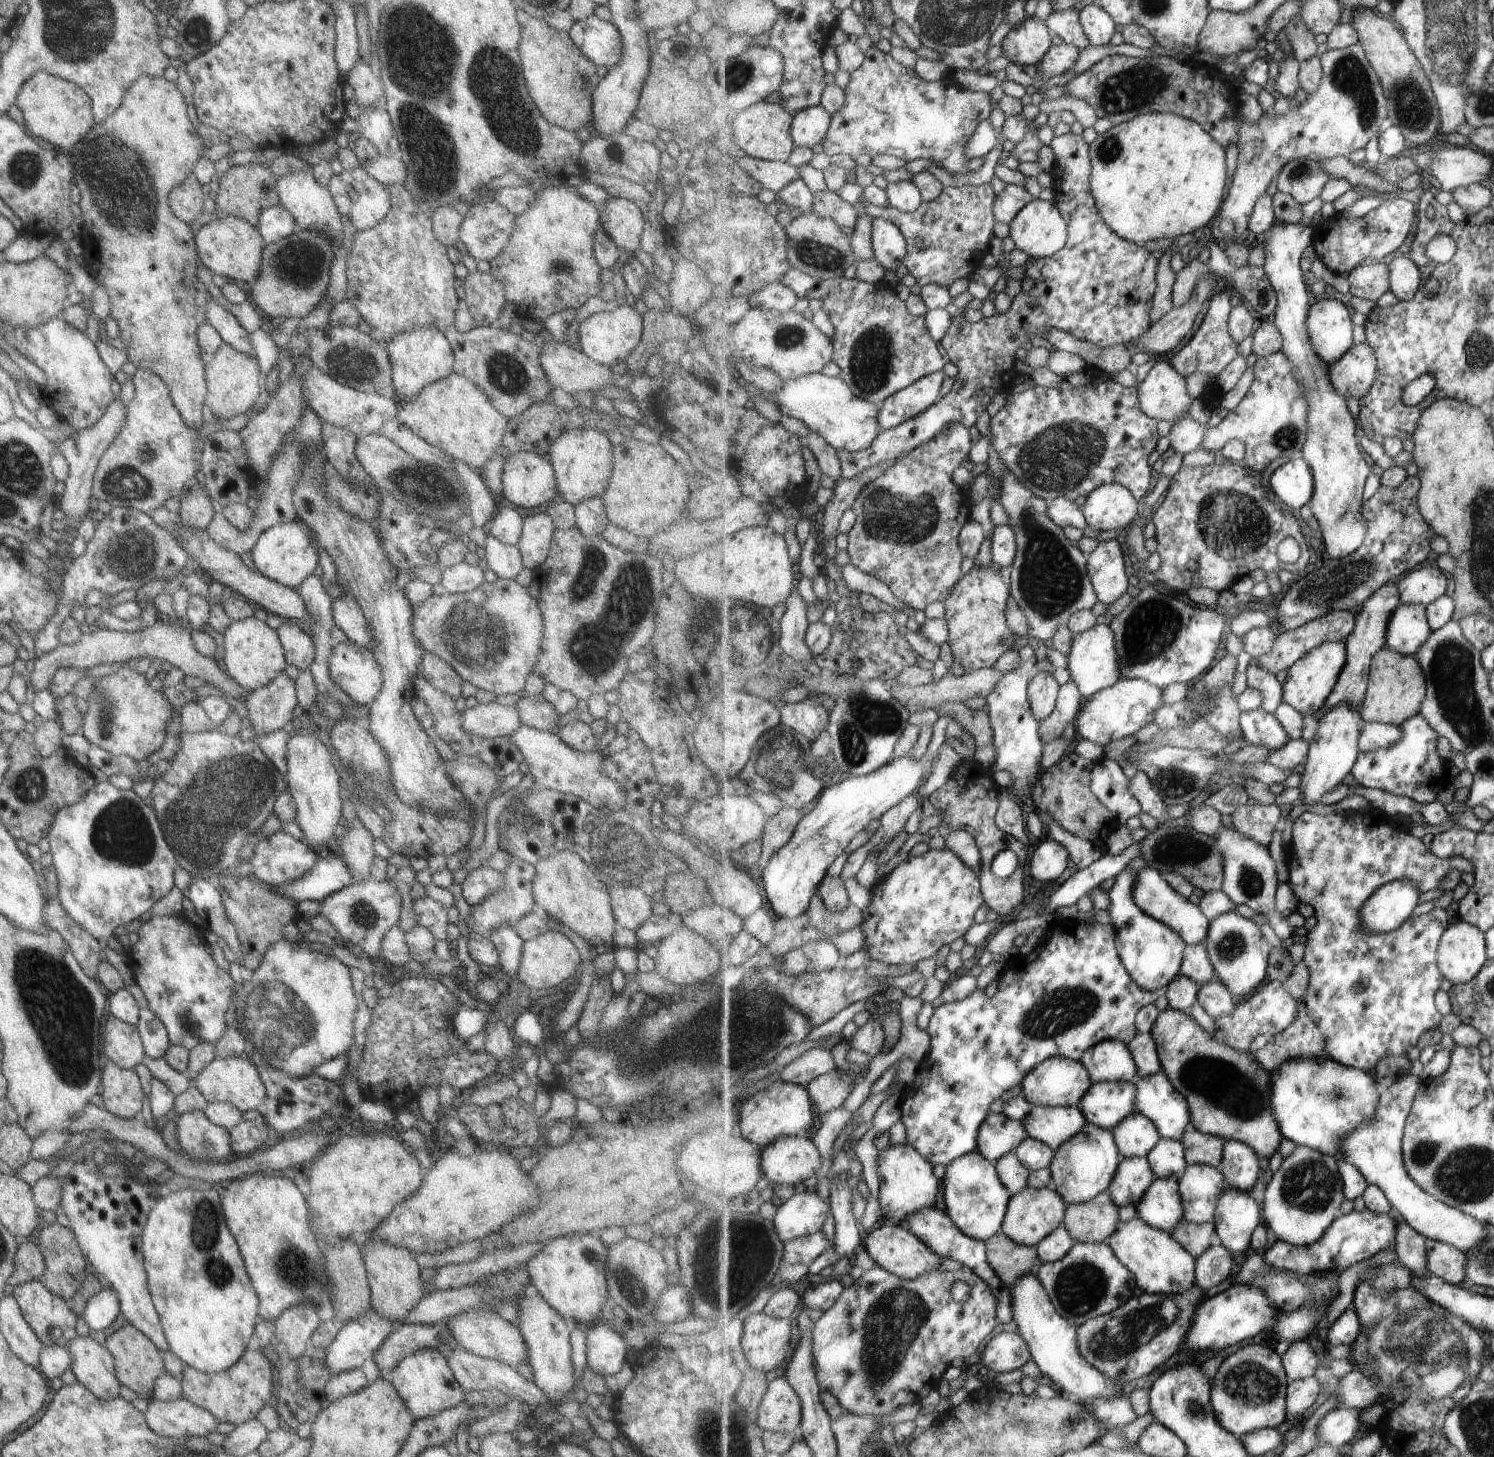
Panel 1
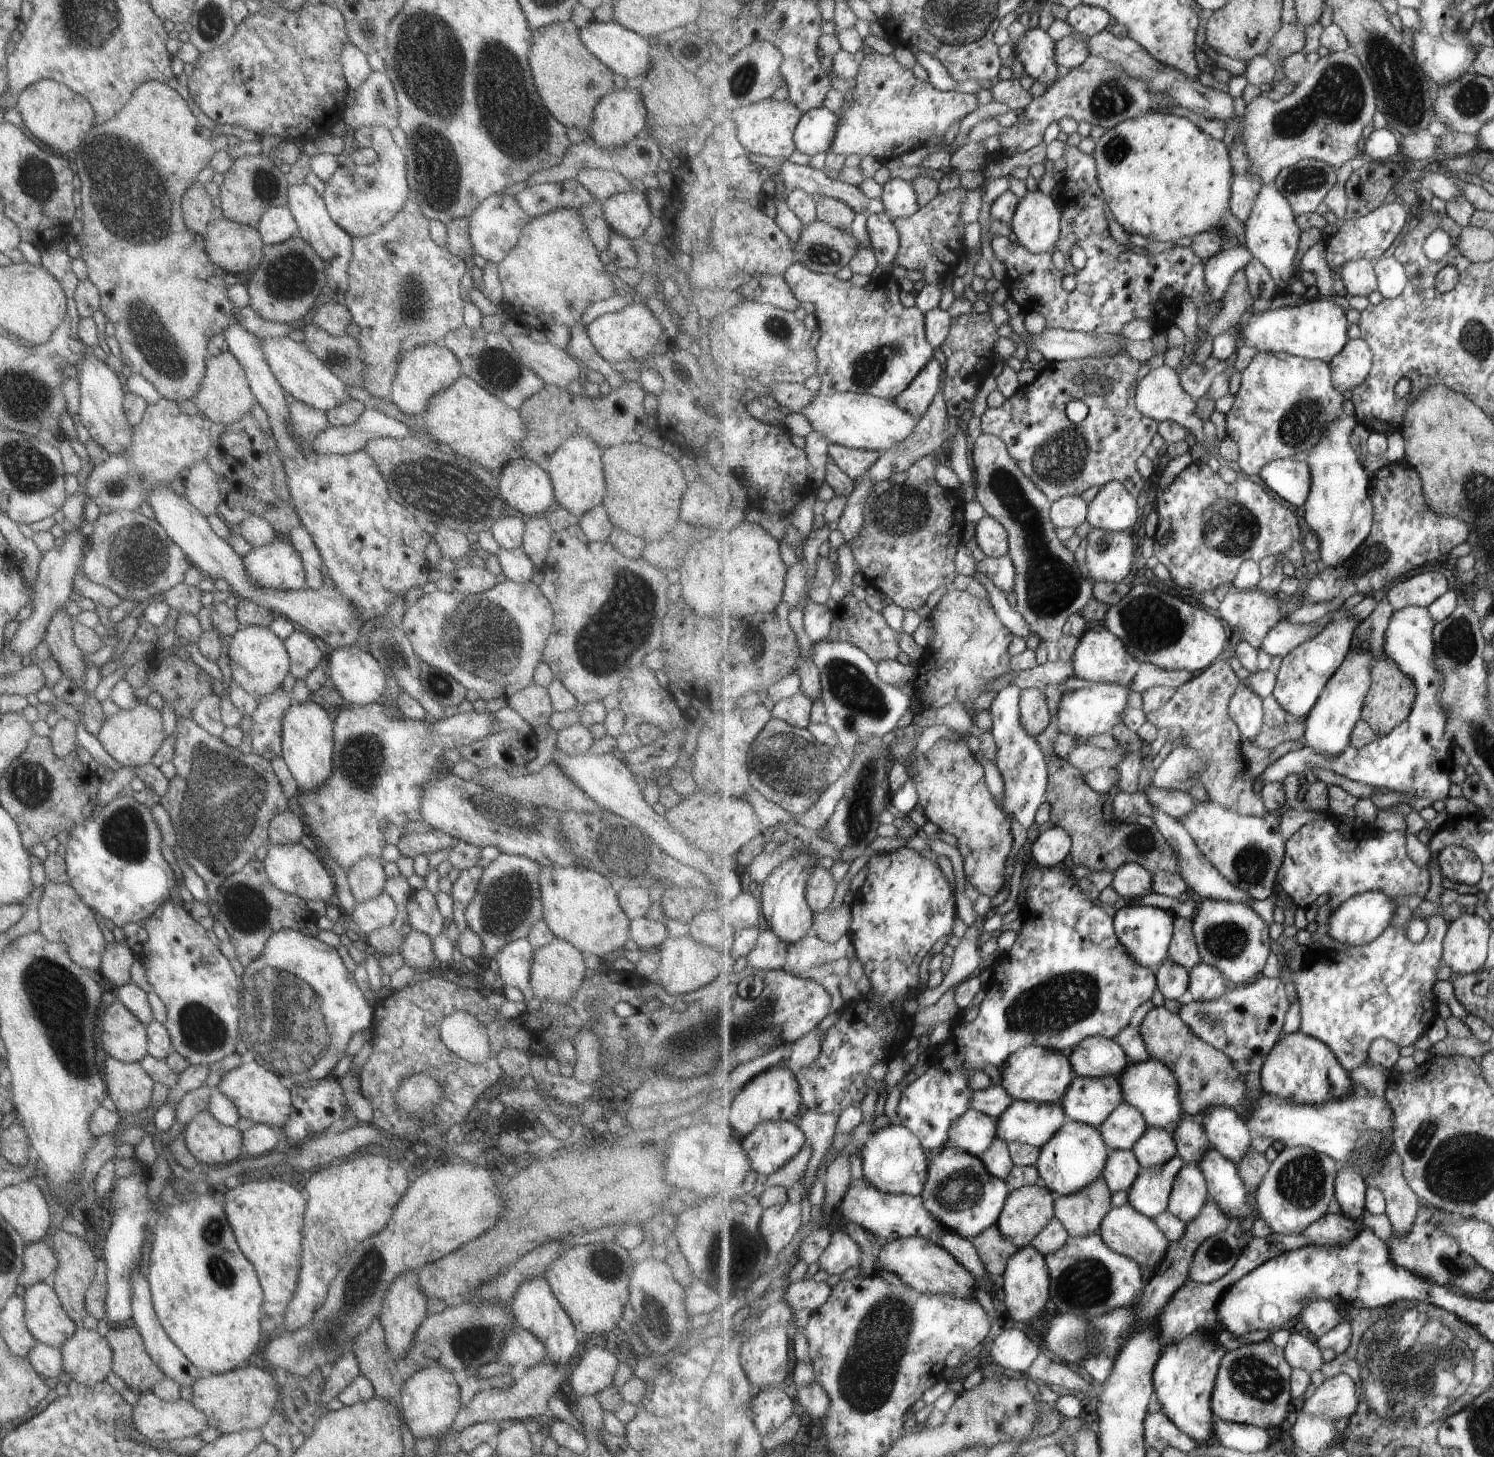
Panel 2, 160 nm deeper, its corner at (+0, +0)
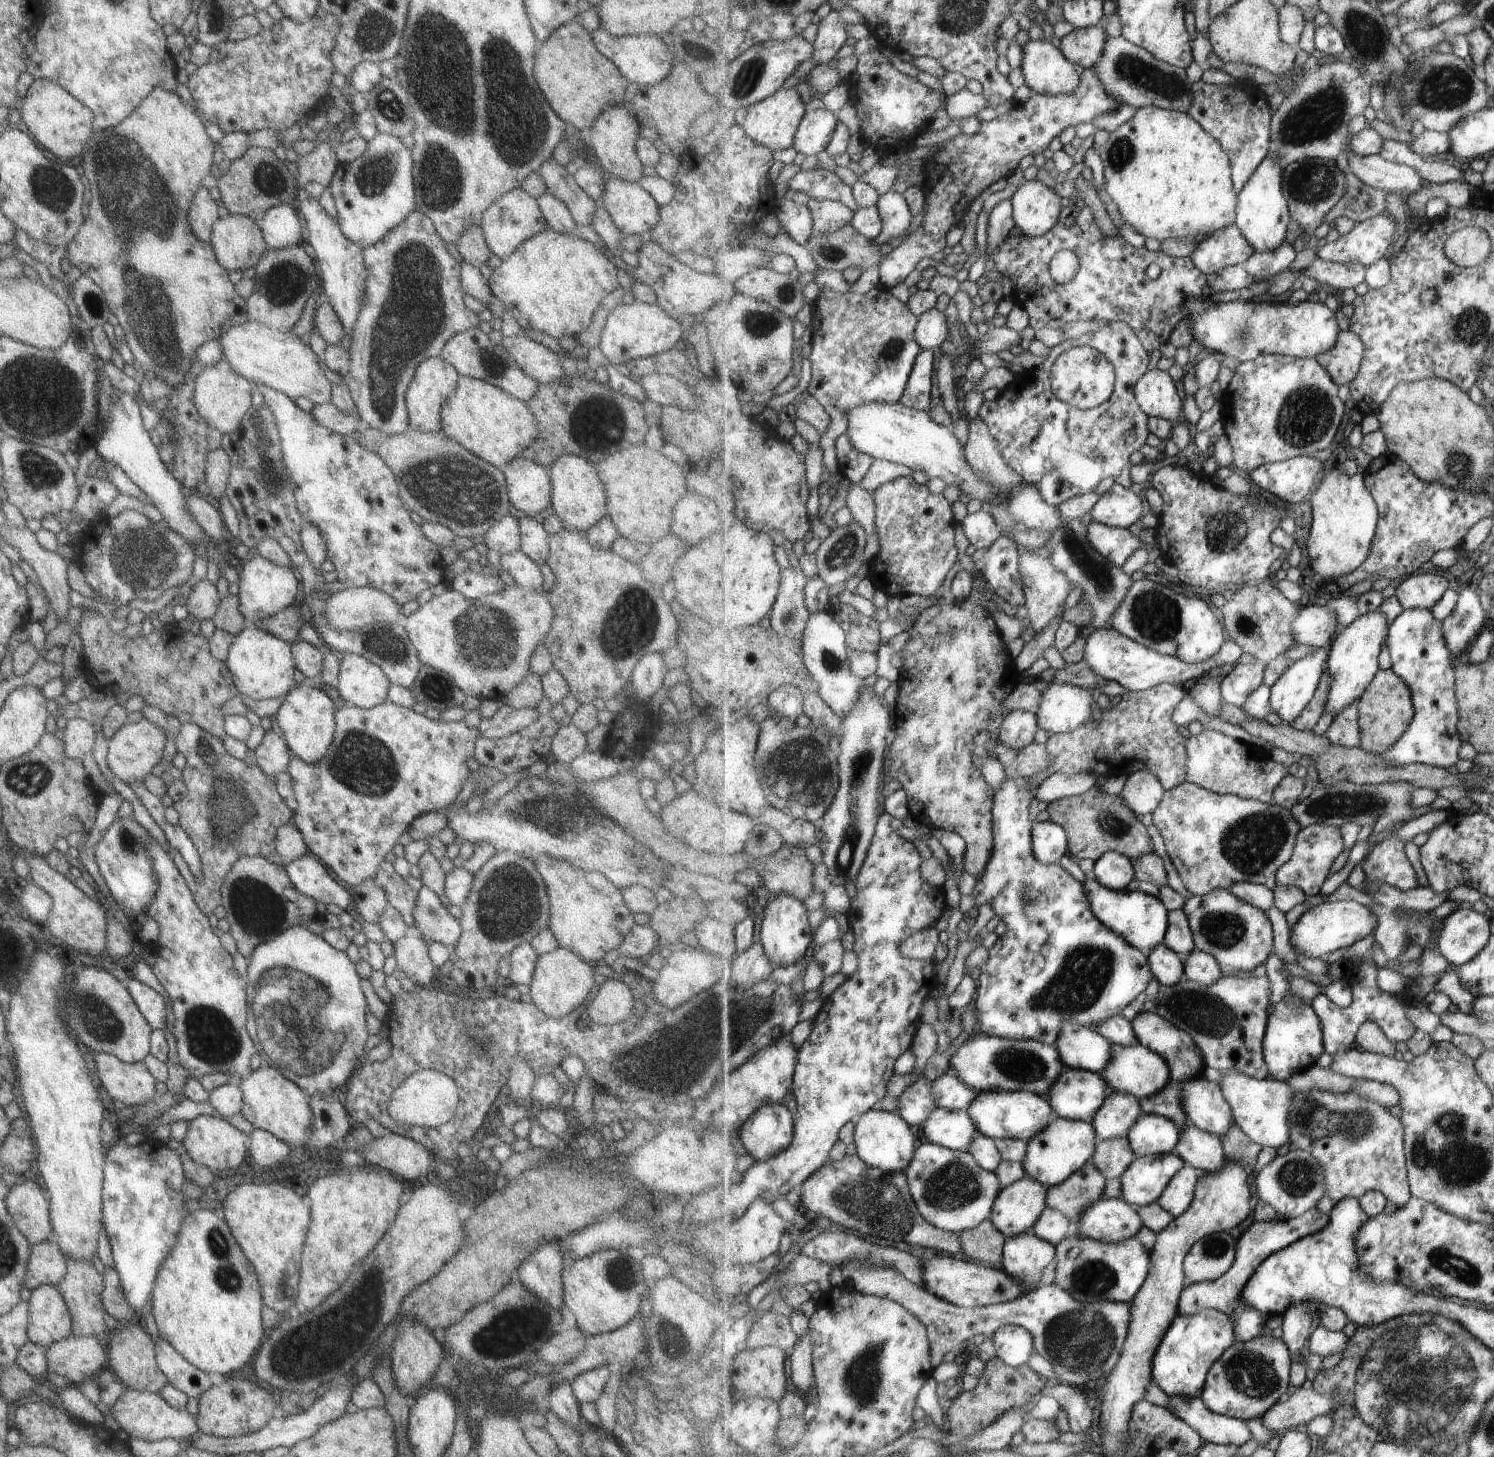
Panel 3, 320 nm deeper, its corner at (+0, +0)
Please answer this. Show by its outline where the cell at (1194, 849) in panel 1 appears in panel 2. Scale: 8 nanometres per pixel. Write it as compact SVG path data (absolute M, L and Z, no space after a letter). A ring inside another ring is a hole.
M1053 748L1047 750L1047 758L1049 758L1049 788L1048 798L1049 804L1052 806L1051 822L1057 827L1063 827L1072 836L1071 858L1075 864L1086 866L1090 872L1107 871L1113 873L1118 868L1120 861L1139 863L1143 868L1149 869L1151 874L1155 874L1160 870L1168 870L1169 872L1179 873L1179 863L1176 852L1171 848L1168 840L1163 833L1156 827L1145 828L1138 823L1129 823L1122 821L1117 817L1115 806L1113 806L1113 798L1108 793L1098 793L1093 790L1083 778L1082 772L1069 763L1064 763L1062 758L1055 754Z

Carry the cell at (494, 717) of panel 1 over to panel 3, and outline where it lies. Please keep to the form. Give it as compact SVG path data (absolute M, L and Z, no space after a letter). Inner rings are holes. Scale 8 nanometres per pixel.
M387 699L368 709L347 704L336 709L334 733L325 754L309 764L291 755L286 768L296 800L291 822L302 836L308 853L325 864L339 882L355 886L372 877L412 820L453 803L469 774L467 758L477 737L478 730L466 726L463 720L449 723L430 720Z

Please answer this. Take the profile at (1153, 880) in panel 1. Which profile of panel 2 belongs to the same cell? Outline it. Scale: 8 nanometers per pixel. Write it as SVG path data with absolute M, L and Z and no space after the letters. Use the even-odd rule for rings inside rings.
M1121 860L1118 868L1111 874L1111 886L1121 896L1135 898L1153 891L1153 874L1139 863Z

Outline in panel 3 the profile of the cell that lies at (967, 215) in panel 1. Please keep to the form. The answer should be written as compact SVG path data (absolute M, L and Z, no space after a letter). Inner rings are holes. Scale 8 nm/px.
M827 169L799 171L788 181L787 190L790 189L805 192L809 199L843 202L855 212L860 209L853 186L848 186L835 172Z

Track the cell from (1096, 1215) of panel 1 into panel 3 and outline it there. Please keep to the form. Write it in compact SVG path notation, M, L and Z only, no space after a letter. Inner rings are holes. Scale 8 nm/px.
M1091 1160L1081 1170L1075 1171L1061 1184L1048 1187L1048 1206L1070 1218L1071 1224L1098 1200L1103 1198L1104 1172Z

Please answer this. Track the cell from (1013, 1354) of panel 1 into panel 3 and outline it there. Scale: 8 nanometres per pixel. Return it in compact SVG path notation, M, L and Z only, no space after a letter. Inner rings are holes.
M1005 1325L991 1336L997 1356L1007 1364L1018 1367L1029 1362L1036 1352L1034 1336L1021 1325Z

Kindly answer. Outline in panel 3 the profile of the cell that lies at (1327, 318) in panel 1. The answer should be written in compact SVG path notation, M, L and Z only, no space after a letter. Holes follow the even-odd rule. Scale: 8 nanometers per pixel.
M1191 297L1184 307L1188 311L1191 338L1214 353L1231 356L1240 363L1263 355L1287 355L1309 358L1331 350L1337 344L1341 328L1337 314L1324 303L1302 301L1298 304L1213 301Z

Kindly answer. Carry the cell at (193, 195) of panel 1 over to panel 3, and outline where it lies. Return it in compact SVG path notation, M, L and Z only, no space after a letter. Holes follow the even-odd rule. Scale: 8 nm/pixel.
M200 186L193 193L186 217L197 240L206 243L210 241L211 225L218 219L217 207L215 201L209 197L207 188Z

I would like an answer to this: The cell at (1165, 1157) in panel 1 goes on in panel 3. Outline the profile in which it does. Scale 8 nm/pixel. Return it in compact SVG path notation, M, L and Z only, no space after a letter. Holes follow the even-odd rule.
M1145 1113L1126 1136L1139 1157L1176 1153L1180 1128L1178 1124L1160 1114Z

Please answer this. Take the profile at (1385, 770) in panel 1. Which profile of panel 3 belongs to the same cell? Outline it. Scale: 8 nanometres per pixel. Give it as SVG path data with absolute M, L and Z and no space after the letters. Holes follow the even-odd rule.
M1404 609L1389 627L1387 646L1391 656L1391 668L1412 689L1414 704L1413 722L1408 731L1393 745L1393 748L1381 753L1392 762L1392 765L1422 764L1453 769L1454 764L1459 762L1463 740L1458 731L1460 712L1455 690L1456 670L1443 625L1443 621L1439 620L1432 610Z

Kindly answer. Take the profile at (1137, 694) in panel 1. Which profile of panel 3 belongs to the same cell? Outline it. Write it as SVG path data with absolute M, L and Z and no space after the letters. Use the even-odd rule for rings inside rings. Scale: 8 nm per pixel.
M1054 681L1041 685L1038 726L1050 735L1077 730L1085 722L1095 719L1099 709L1095 703L1097 691Z

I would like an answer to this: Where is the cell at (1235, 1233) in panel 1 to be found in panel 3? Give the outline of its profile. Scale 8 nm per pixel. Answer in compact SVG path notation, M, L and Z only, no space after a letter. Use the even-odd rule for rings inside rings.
M1189 1124L1180 1130L1176 1153L1186 1163L1205 1173L1222 1169L1228 1161L1222 1140L1215 1134Z

